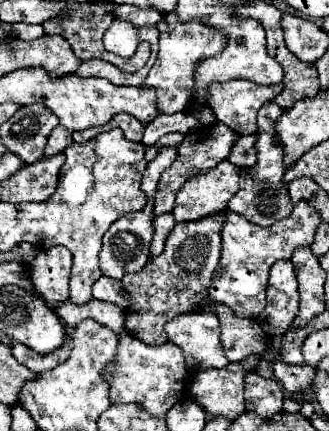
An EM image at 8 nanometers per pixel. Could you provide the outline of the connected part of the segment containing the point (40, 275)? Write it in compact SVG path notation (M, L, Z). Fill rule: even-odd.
M53 246L45 252L39 252L29 268L33 290L37 290L37 294L49 304L49 308L69 298L69 274L71 254L63 246Z

